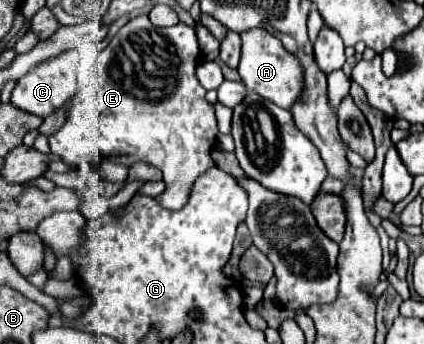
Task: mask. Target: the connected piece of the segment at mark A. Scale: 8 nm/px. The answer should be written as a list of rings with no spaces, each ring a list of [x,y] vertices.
[[[252,29],[242,33],[242,59],[240,59],[238,73],[250,91],[258,93],[264,99],[270,99],[272,103],[276,103],[286,111],[292,109],[292,105],[300,99],[304,91],[302,65],[292,53],[288,53],[282,47],[280,39],[276,39],[266,29]]]

